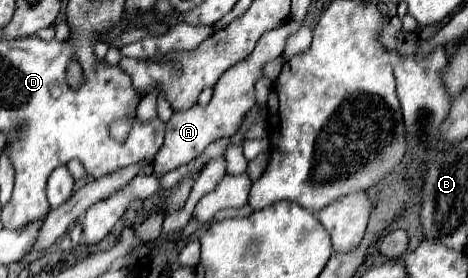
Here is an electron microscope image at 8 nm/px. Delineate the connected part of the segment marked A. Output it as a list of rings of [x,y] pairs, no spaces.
[[[288,21],[268,33],[264,33],[260,37],[260,41],[256,43],[256,49],[254,53],[244,59],[242,63],[234,65],[232,69],[228,69],[220,81],[216,83],[214,87],[214,95],[212,95],[212,101],[208,105],[192,105],[190,109],[186,111],[174,111],[170,121],[166,123],[166,139],[164,139],[164,145],[162,149],[156,153],[156,159],[154,159],[154,173],[160,177],[168,171],[174,171],[178,169],[180,165],[186,165],[190,163],[194,157],[198,157],[212,141],[216,139],[222,139],[222,137],[230,137],[238,131],[240,123],[244,121],[246,113],[256,105],[255,99],[255,86],[256,79],[262,77],[262,65],[280,57],[282,55],[282,49],[284,49],[284,43],[286,39],[296,33],[300,29],[300,23],[298,21]]]

